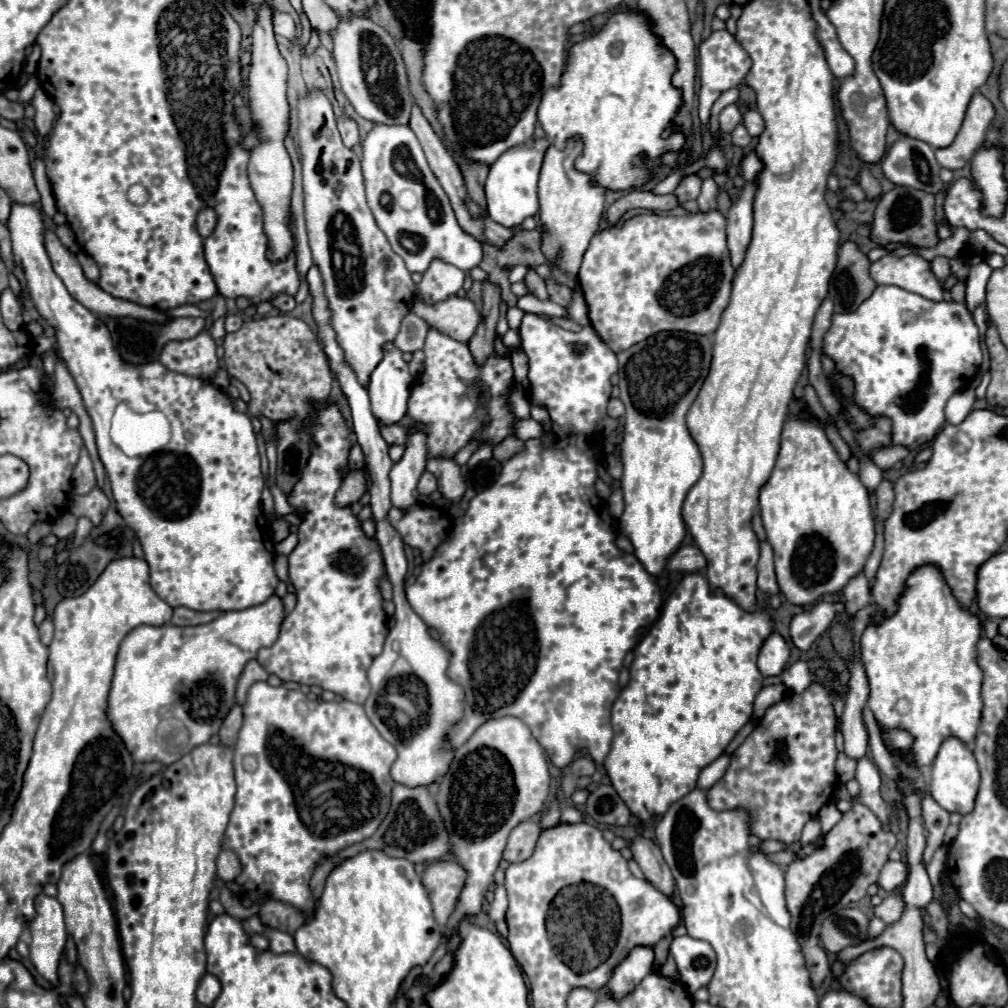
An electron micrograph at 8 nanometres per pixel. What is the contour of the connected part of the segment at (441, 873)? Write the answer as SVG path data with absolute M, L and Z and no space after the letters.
M434 861L422 873L422 883L428 891L434 919L438 925L444 925L456 907L460 889L464 887L466 873L456 861Z

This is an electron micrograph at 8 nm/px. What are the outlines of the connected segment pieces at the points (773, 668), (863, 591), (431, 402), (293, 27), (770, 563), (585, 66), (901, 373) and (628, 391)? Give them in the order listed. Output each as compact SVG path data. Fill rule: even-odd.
M772 631L766 641L760 647L758 655L758 669L764 677L780 675L786 667L786 661L790 657L790 647L784 641L784 637L778 631Z
M862 575L854 577L846 587L844 587L844 603L846 603L846 613L852 619L860 609L864 609L870 603L870 589L868 589L868 579Z
M436 329L428 331L424 355L424 371L414 379L408 415L412 421L424 425L420 433L426 435L430 459L452 459L470 441L496 447L506 437L514 437L514 423L518 417L512 413L508 401L514 387L510 355L492 353L482 365L478 365L468 343L454 341Z
M276 11L274 21L276 21L276 35L288 37L288 39L296 39L298 37L298 25L296 25L296 19L292 15Z
M768 543L760 545L760 561L758 561L758 589L776 595L780 593L780 587L776 583L776 573L774 573L774 555L772 547Z
M624 7L612 13L596 33L568 49L566 69L558 87L550 87L544 93L538 109L538 121L556 149L564 149L566 141L576 137L584 143L574 167L588 173L594 185L604 187L606 191L638 189L656 175L654 169L662 165L660 157L664 153L680 153L686 145L686 135L674 125L674 117L682 107L682 91L672 85L672 75L676 69L678 61L654 33L650 17L640 9ZM664 131L670 131L666 139L662 137Z
M878 285L872 297L864 301L856 313L834 315L832 325L824 335L822 351L834 359L840 373L854 379L854 401L870 415L890 417L892 443L908 449L920 449L932 443L946 423L944 407L948 399L972 383L982 363L980 333L968 307L948 301L934 303L894 285Z
M664 331L632 345L630 349L618 353L620 361L620 401L626 407L624 433L622 433L622 493L624 493L624 513L620 517L620 531L632 541L636 557L646 567L648 573L656 575L664 583L662 571L666 559L680 547L686 525L682 521L682 503L690 487L698 481L702 473L702 457L698 445L692 441L686 427L686 413L696 399L712 361L712 341L706 335L694 335L686 331Z

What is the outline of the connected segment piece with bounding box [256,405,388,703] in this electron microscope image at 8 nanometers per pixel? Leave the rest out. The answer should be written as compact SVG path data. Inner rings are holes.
M326 405L318 409L310 419L308 427L314 435L312 457L304 469L304 477L300 485L296 485L296 493L288 497L290 505L294 505L304 517L298 533L298 547L290 553L290 581L296 587L296 609L286 615L280 635L272 647L258 651L258 663L268 671L280 677L282 681L302 683L302 685L318 685L352 703L364 703L370 695L368 683L368 667L374 657L382 653L384 639L388 635L386 613L382 609L382 595L378 589L378 579L384 575L384 563L380 547L374 539L368 539L362 529L358 517L352 515L350 507L336 507L334 495L342 485L340 469L348 465L348 431L344 425L344 417L338 405Z

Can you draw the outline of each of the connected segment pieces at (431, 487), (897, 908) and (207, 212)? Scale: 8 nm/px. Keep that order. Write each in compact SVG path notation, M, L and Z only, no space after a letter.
M424 471L424 475L420 477L420 483L418 483L418 493L420 495L432 495L436 491L436 477L428 471Z
M898 893L888 895L880 905L874 907L874 915L880 917L886 925L890 925L892 921L898 921L900 913L902 913L902 901L900 901Z
M210 207L202 209L202 211L198 213L198 219L196 219L196 229L198 229L198 233L206 239L206 237L214 231L216 221L218 221L218 217L216 217L216 211L214 211L214 209L210 209Z

